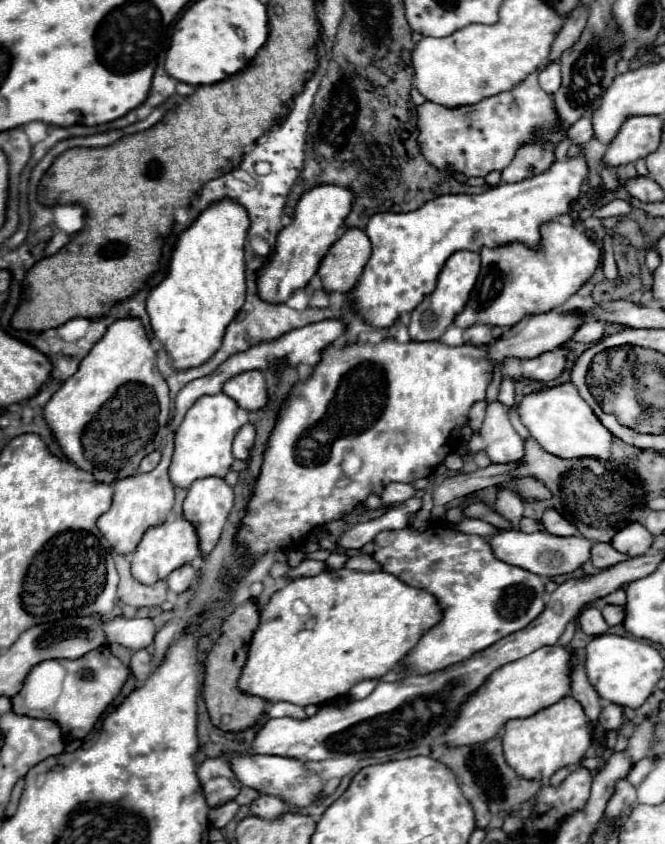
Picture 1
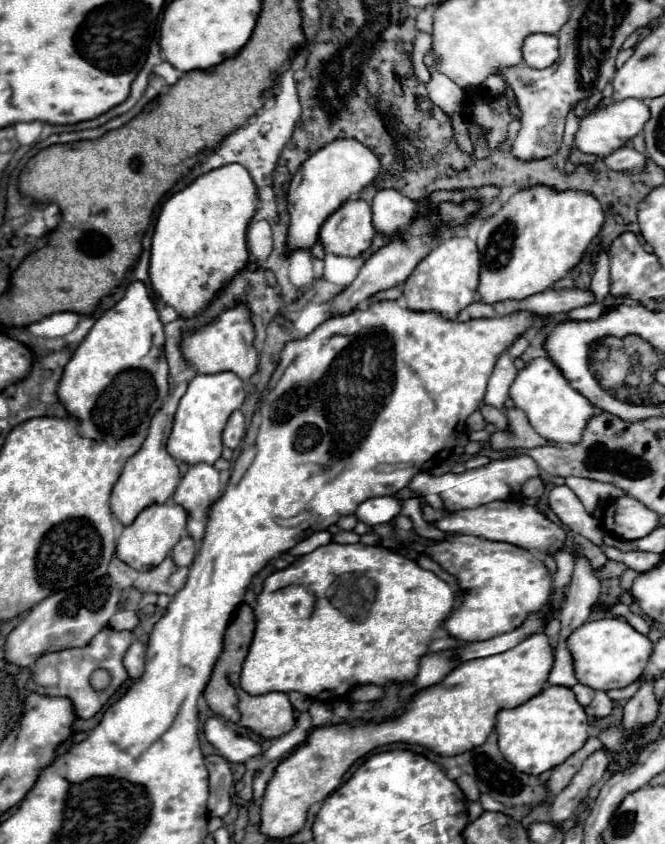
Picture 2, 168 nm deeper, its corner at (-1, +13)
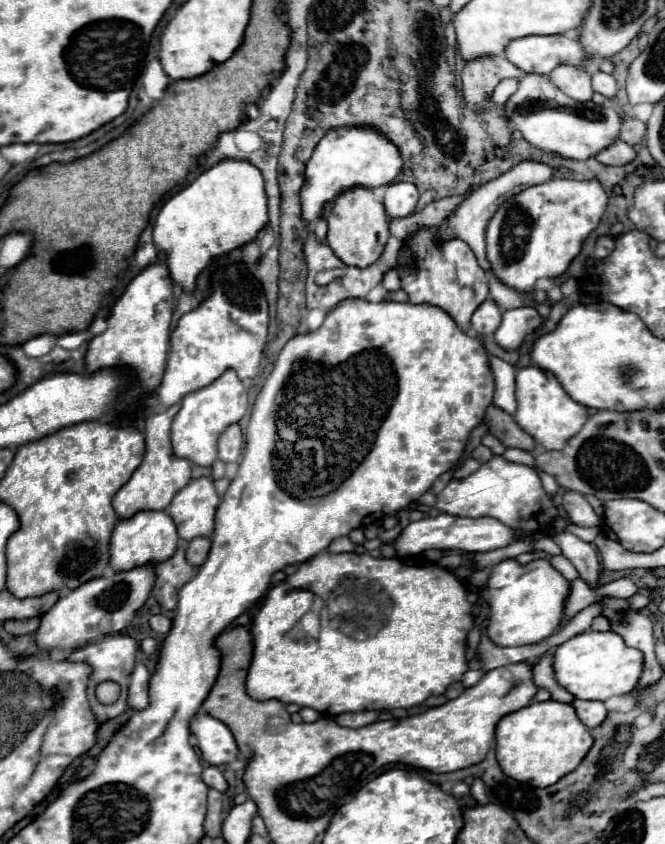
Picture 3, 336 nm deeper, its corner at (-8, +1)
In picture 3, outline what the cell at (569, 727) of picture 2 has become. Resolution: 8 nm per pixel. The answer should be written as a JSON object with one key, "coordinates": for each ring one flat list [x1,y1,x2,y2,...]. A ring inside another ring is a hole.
{"coordinates":[[556,700,532,702,508,716,496,726,496,758,506,776,546,788,572,772,592,748,590,730,578,720,572,704]]}

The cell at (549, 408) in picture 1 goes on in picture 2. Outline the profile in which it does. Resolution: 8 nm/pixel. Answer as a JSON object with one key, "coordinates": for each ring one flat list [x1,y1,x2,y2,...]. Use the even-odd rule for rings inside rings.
{"coordinates":[[533,358,529,364,525,364,511,388,509,396,515,402,517,408,521,408,529,424,535,428,539,436,543,436,547,442,557,442,557,444,577,444,581,440,581,432,587,424,587,420,595,414,593,406,585,396,581,396,557,370,557,366,547,360,547,358]]}

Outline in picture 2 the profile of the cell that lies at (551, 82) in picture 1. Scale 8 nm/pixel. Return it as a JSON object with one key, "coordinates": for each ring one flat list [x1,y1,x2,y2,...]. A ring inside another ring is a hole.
{"coordinates":[[531,34,523,40,523,62,531,68,547,68,557,60,557,36]]}

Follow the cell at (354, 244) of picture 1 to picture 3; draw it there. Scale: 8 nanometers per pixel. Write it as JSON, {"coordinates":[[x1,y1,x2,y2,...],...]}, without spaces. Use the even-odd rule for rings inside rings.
{"coordinates":[[352,188,350,192,342,192,328,214,328,236,326,242,332,252,348,266,366,268,382,254,382,248,388,240,388,216,382,208,382,202,374,196,374,190,368,188]]}

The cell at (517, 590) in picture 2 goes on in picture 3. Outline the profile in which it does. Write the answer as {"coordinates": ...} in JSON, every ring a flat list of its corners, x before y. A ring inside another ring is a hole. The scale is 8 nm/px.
{"coordinates":[[514,558,502,560,492,566,488,578,488,604,490,618,486,626,486,636,498,646,522,646,536,644,552,636,562,622,562,604,570,588,568,580,552,568,546,560,534,560,520,564]]}

